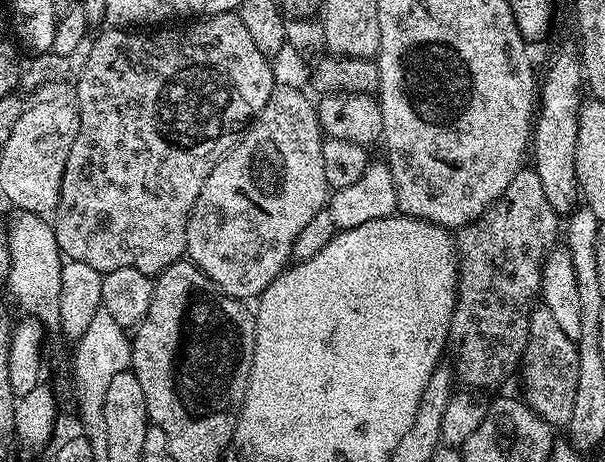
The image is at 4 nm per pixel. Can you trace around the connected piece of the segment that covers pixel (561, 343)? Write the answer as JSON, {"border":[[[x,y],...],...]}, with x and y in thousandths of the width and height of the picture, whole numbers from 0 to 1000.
{"border":[[[889,662],[876,677],[876,729],[863,768],[860,816],[869,838],[866,864],[878,887],[912,922],[940,920],[945,879],[952,870],[952,818],[955,816],[955,747],[926,714],[919,688],[901,662]]]}

